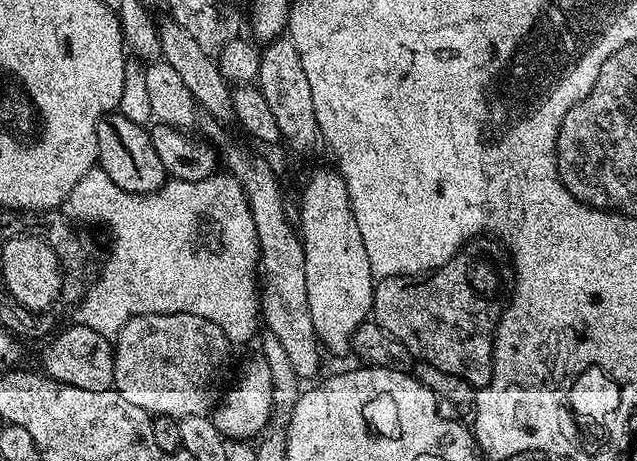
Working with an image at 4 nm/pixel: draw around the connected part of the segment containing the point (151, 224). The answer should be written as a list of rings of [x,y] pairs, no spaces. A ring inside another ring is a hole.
[[[99,165],[79,177],[79,185],[75,185],[66,198],[73,216],[78,219],[90,217],[98,228],[106,227],[113,238],[109,256],[105,264],[100,264],[96,276],[99,281],[99,285],[95,285],[97,297],[86,290],[79,299],[80,322],[100,335],[113,337],[128,319],[134,319],[136,315],[191,313],[219,325],[233,345],[245,343],[253,334],[258,334],[259,237],[241,180],[233,173],[221,174],[194,183],[169,177],[161,188],[149,195],[136,195],[119,189],[119,185],[115,185]]]

